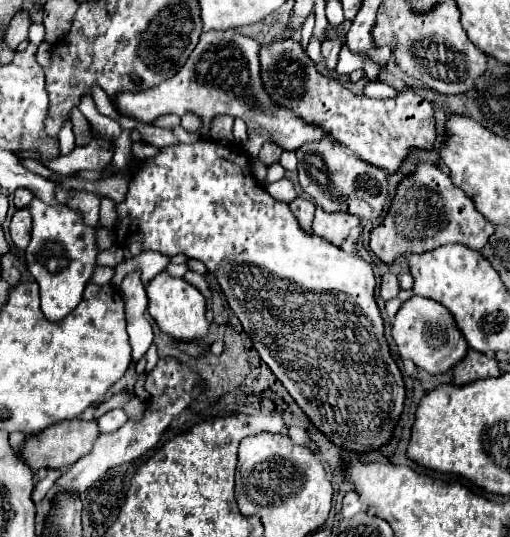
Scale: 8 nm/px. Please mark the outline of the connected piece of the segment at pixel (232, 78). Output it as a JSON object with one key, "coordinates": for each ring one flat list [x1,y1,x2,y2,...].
{"coordinates":[[235,29,203,33,197,47,189,55,187,63,177,71,177,75,159,87,141,93,119,93,117,107,121,113,127,113,129,117,143,123,153,123,153,119,165,113,175,113,179,117,185,113,195,113,203,121,199,133,203,139,209,137,209,127,215,117,241,117,247,123,249,157,257,157,261,145,267,141,279,145,283,151,297,151,309,141,321,141,327,137,327,133,317,123,305,121,301,115,277,105,269,97,259,73,259,45,253,39,239,35]]}

